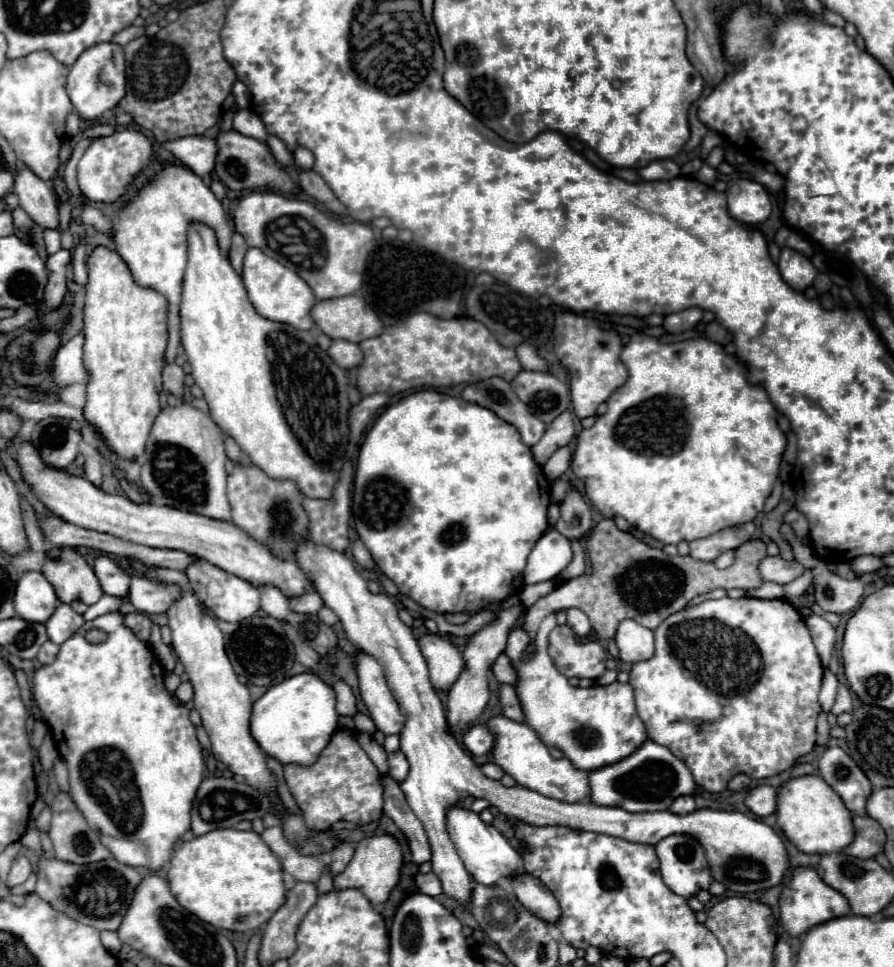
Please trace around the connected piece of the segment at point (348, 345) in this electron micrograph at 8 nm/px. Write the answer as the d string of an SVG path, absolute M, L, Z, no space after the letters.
M335 339L331 341L331 347L327 349L327 355L343 369L353 369L363 361L363 353L357 343L345 341L345 339Z

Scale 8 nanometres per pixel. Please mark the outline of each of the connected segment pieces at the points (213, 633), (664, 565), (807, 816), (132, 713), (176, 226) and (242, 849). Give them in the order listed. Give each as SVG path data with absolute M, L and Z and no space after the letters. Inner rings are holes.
M147 567L145 577L155 583L173 583L179 587L181 595L167 609L169 627L173 631L173 651L185 665L189 681L195 689L195 709L201 713L203 727L211 741L211 753L217 761L223 761L235 775L247 779L251 787L257 787L261 793L269 793L277 787L275 777L265 765L265 753L255 743L249 733L249 715L251 715L251 697L245 685L239 683L233 665L225 653L223 633L219 629L217 619L205 611L203 603L197 599L195 591L189 587L189 579L185 571Z
M603 519L585 537L587 555L591 561L591 575L573 577L563 581L549 595L541 597L529 613L523 617L523 625L529 635L535 635L537 625L549 613L577 607L581 609L599 639L613 639L619 621L633 619L647 629L655 629L669 615L687 607L697 595L707 595L713 589L757 589L763 585L759 575L759 563L767 557L767 545L763 541L747 541L735 551L735 561L727 569L717 569L713 563L697 561L691 555L667 555L663 549L651 547L631 533L619 531L613 519Z
M803 775L785 781L777 791L775 815L783 835L803 853L837 853L853 841L851 811L819 775Z
M113 611L113 613L107 613L107 615L101 615L93 621L87 621L73 637L69 637L63 645L61 645L61 651L57 655L57 659L51 663L51 665L41 665L35 675L33 675L33 699L35 699L35 705L39 707L43 719L47 721L51 733L53 733L53 739L57 743L57 749L61 753L61 757L65 759L67 763L67 769L69 769L69 785L71 785L71 797L73 801L77 803L77 807L81 809L81 813L85 815L87 823L91 827L97 827L101 833L105 835L111 835L111 837L127 837L127 839L133 839L133 841L139 841L143 845L147 845L147 859L145 859L145 867L149 869L159 869L165 861L169 861L171 857L171 849L173 845L179 841L179 837L189 831L189 825L191 825L191 805L193 805L193 799L195 799L195 793L199 789L199 783L203 781L203 769L205 769L205 763L203 763L203 745L199 743L197 739L197 729L195 725L191 723L189 719L189 709L185 707L185 703L181 703L177 699L175 693L169 693L165 689L165 675L163 675L163 669L159 665L159 661L155 659L155 653L151 651L151 647L139 639L127 625L125 625L125 613L121 611ZM89 629L101 629L107 633L107 639L103 643L87 643L85 639L85 633Z
M163 163L161 171L141 187L131 201L127 201L119 213L113 217L111 241L117 253L129 265L135 281L143 287L153 287L169 301L169 343L167 361L175 363L179 339L179 299L181 281L187 265L187 227L191 221L203 221L215 229L223 255L229 253L231 227L227 223L225 211L211 189L185 165Z
M215 829L181 843L169 861L167 881L181 907L217 929L255 931L285 903L281 863L255 831Z

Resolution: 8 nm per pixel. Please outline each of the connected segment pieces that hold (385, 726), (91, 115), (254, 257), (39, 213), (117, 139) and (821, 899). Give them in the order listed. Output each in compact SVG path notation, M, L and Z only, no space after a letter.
M355 649L355 651L357 651L359 691L361 691L361 699L367 705L371 719L375 721L377 729L385 735L401 733L403 715L397 707L393 693L389 691L381 665L365 651L361 651L361 649Z
M99 43L87 49L71 67L67 77L67 93L81 119L95 121L113 109L125 95L125 55L117 43Z
M251 247L243 259L243 283L247 287L249 299L259 315L271 321L293 325L295 329L311 329L313 319L309 309L315 305L315 295L311 287L295 273L289 271L285 265L277 263L273 257L265 255L261 249Z
M23 165L21 169L17 169L13 191L19 195L21 207L37 225L45 229L59 227L57 199L53 187L47 181L39 179L29 167Z
M117 131L109 137L93 139L77 165L79 189L89 201L103 201L103 203L117 201L127 189L133 175L147 165L147 161L151 159L151 151L153 149L149 139L137 131Z
M797 867L797 869L793 869L791 881L787 881L783 891L781 891L779 909L781 909L781 925L783 925L783 929L789 935L795 935L795 937L803 935L813 925L819 925L819 923L825 923L829 919L843 917L843 915L851 913L847 899L839 891L829 887L817 875L817 869L813 869L813 867Z

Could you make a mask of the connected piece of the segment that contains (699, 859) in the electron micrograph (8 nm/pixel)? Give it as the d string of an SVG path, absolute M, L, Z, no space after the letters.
M665 837L655 845L655 851L661 867L661 877L673 893L689 899L697 895L697 891L707 889L713 881L703 847L693 837Z

